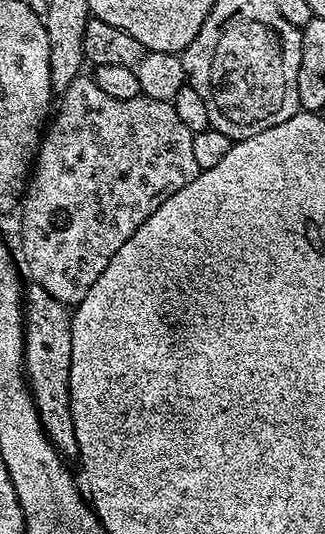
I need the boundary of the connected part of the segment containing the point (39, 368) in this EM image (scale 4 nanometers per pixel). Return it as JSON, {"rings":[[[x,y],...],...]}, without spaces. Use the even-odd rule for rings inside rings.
{"rings":[[[34,284],[26,287],[23,304],[23,369],[27,372],[27,385],[35,397],[35,407],[47,439],[67,460],[74,459],[79,453],[69,392],[69,364],[73,360],[71,316],[69,307],[49,296],[45,288]]]}

